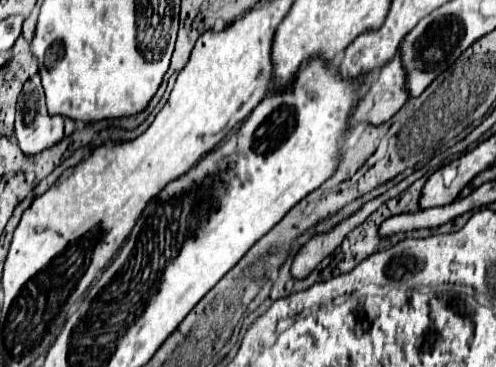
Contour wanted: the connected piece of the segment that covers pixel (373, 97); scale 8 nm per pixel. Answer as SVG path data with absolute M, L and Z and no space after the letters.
M397 52L395 58L381 68L377 78L371 80L349 120L349 126L355 122L381 124L389 120L407 100L407 72L401 62L401 52Z

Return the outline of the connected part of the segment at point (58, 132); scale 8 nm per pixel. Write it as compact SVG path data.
M39 72L23 84L23 90L19 94L15 134L17 134L19 148L25 154L37 154L37 152L53 146L57 140L63 138L63 116L51 116L47 112L47 106L45 106L45 90L43 90L43 84L41 84Z

